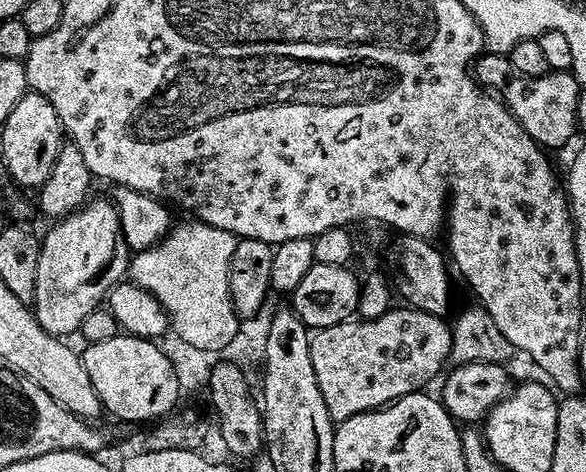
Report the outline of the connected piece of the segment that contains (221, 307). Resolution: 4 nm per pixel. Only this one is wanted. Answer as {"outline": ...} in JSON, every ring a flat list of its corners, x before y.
{"outline":[[198,221,187,222,191,223,185,223,179,227,178,225,174,226,167,235,164,236,163,240,160,240,152,247,136,252,130,258,128,274,132,282,144,290,147,290,149,294,158,300,169,318,169,327,173,333,179,335,179,337,186,340,186,342,193,343,193,346,198,347,198,349,211,349,221,352,223,347,228,345,235,337,235,333,237,333,238,325,240,323,240,318,235,311,235,307,232,305,232,297,229,293,229,265,232,263,233,252,236,249,238,238,232,234,231,231,217,229,215,226,209,226,207,223,200,223]]}

